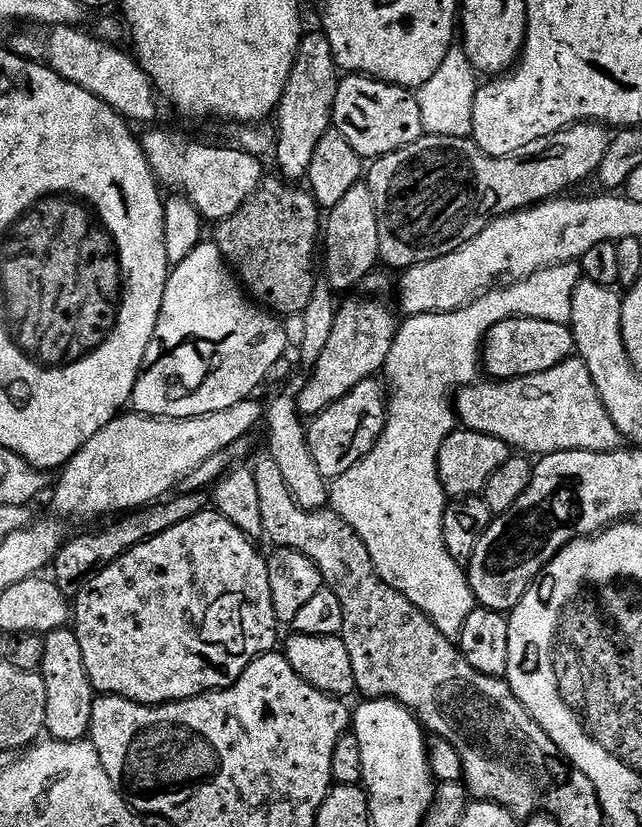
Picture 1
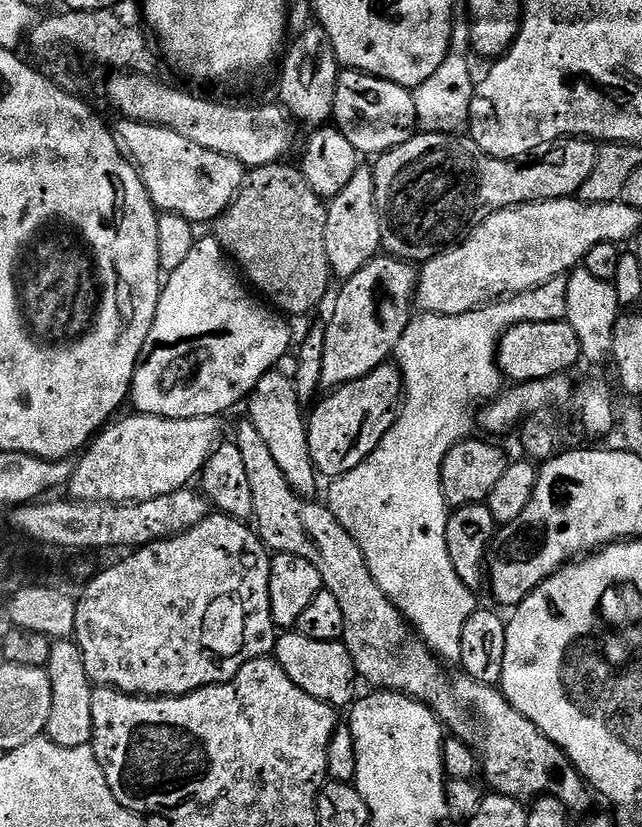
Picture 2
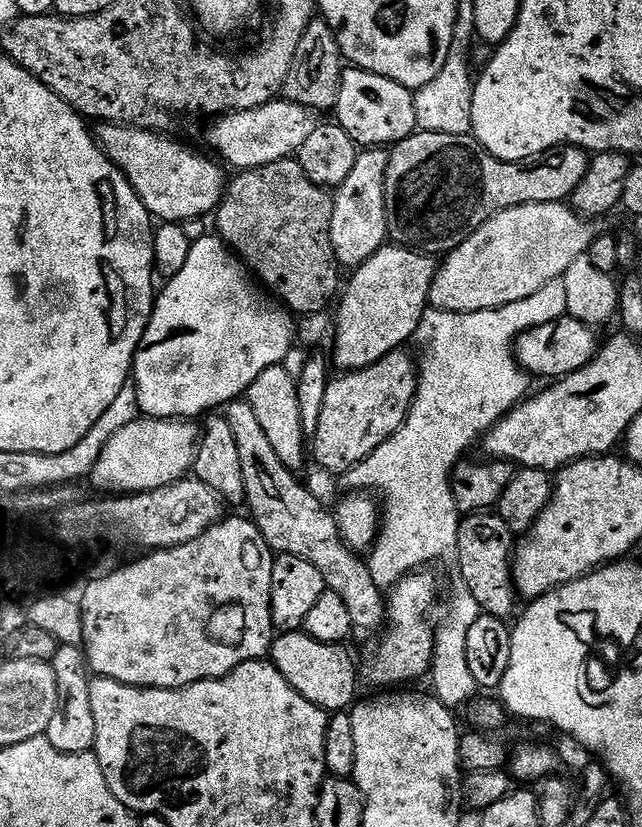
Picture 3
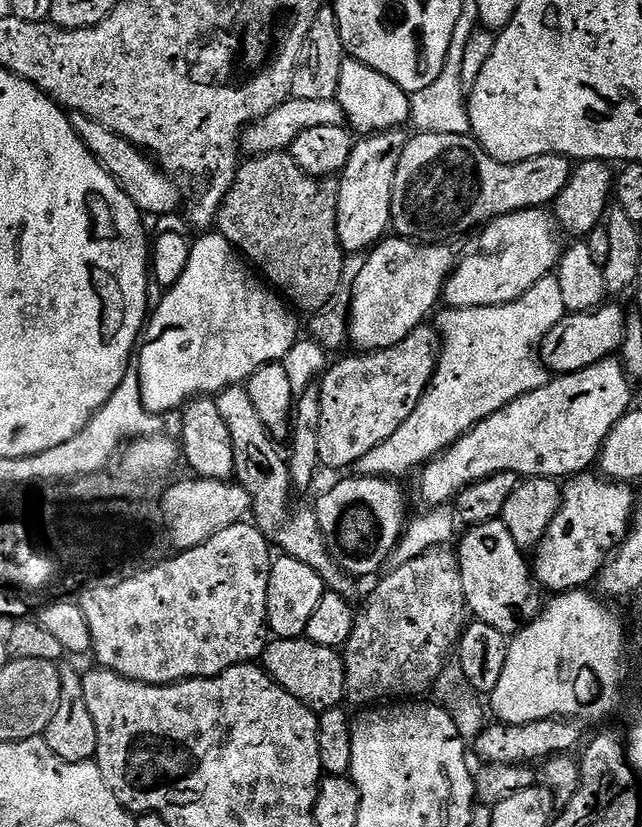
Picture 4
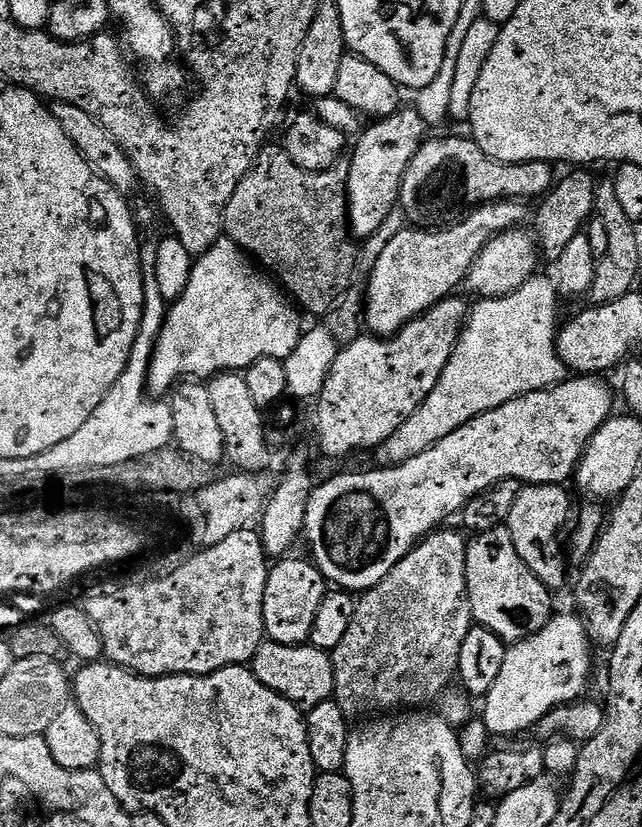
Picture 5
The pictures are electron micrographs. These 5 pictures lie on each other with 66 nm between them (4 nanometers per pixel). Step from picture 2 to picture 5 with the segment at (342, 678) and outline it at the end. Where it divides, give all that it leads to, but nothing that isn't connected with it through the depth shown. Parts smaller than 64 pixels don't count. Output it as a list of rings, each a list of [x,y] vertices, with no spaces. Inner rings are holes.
[[[265,639],[264,643],[258,646],[250,667],[258,682],[262,682],[262,686],[274,690],[279,696],[290,701],[295,708],[311,710],[314,706],[335,697],[336,683],[332,657],[320,648],[315,648],[310,642],[286,646]]]

